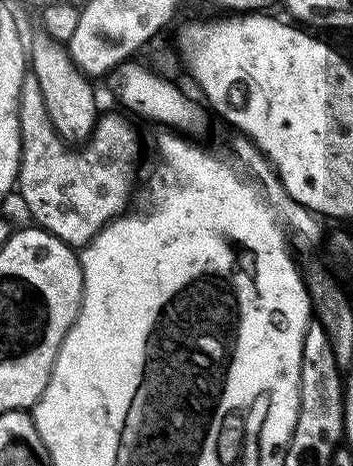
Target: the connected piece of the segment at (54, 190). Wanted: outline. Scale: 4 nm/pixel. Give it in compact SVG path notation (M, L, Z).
M28 73L21 81L19 94L21 157L19 158L17 195L19 191L28 213L35 218L32 220L38 226L50 235L55 235L72 249L86 247L101 228L119 218L132 206L130 205L131 190L135 187L135 162L139 159L139 135L135 132L134 125L130 123L132 120L126 114L123 115L100 114L95 120L95 128L87 138L87 142L78 150L72 149L63 142L62 137L55 132L55 126L49 121L49 113L41 97L41 85L37 85L37 77Z

